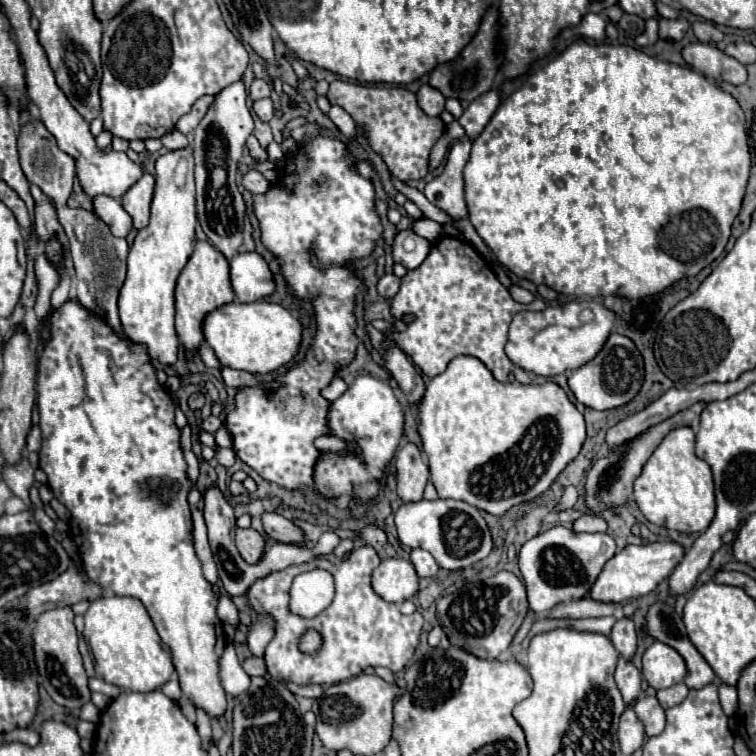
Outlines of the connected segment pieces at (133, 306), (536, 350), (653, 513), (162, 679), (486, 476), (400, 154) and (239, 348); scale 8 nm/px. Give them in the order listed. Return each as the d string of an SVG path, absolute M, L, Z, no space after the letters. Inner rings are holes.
M194 147L164 153L156 159L156 187L150 225L138 231L128 253L126 281L120 289L118 311L124 333L148 347L154 361L172 365L178 359L180 341L174 331L174 285L194 251L196 201L194 201Z
M570 299L562 305L548 305L544 311L520 311L518 315L514 315L512 323L510 323L510 335L508 335L508 343L506 343L506 355L508 359L526 369L532 371L536 375L542 377L554 377L554 375L562 375L566 371L574 371L582 365L586 365L590 359L594 359L594 355L602 349L602 343L606 343L610 329L614 323L614 315L610 315L610 311L606 307L602 307L602 301L592 301L592 299Z
M678 427L666 435L656 447L640 477L634 481L634 501L644 517L666 529L682 533L702 533L714 517L714 483L706 461L694 453L694 431L690 427Z
M134 597L94 599L84 615L84 637L94 653L96 675L120 689L148 693L170 681L176 671L170 649L162 647L146 607Z
M468 355L452 359L444 373L428 381L424 397L416 403L416 411L418 433L422 437L424 453L428 455L430 481L434 483L438 497L466 501L498 517L508 513L514 505L540 497L578 457L586 439L583 415L556 383L498 383L480 359Z
M336 79L330 83L326 97L332 105L342 107L354 119L372 151L384 159L396 179L412 181L428 175L428 153L444 135L446 125L442 119L428 117L420 109L416 93L404 87L366 87Z
M266 301L230 303L212 311L204 321L204 339L214 349L222 367L244 369L248 373L274 373L290 363L302 343L302 323L286 307Z

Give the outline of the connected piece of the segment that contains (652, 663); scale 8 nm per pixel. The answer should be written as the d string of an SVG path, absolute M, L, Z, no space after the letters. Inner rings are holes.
M652 643L642 655L642 675L650 687L666 689L680 683L686 675L684 659L664 643Z

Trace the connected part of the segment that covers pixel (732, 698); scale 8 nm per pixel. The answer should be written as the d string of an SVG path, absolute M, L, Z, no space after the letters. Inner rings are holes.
M720 685L720 705L728 717L735 715L738 705L737 689L728 687L728 685Z

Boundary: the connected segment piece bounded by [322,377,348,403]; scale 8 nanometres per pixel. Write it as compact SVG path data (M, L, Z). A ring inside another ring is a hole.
M334 377L334 379L330 381L330 385L322 389L322 397L324 397L324 399L328 399L328 401L332 403L332 401L334 401L334 399L338 399L346 389L348 389L348 385L346 385L340 377Z

